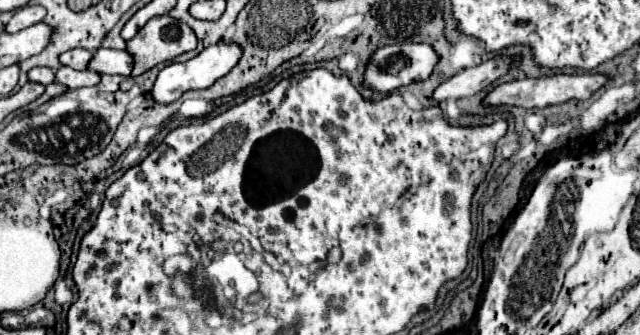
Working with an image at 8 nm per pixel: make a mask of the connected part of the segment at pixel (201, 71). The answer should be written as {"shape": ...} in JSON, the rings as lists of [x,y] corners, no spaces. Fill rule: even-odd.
{"shape":[[[216,42],[208,48],[204,48],[198,56],[190,58],[188,62],[182,62],[182,64],[168,64],[166,68],[160,70],[156,82],[154,82],[154,88],[150,90],[150,96],[160,102],[160,104],[170,104],[174,100],[178,100],[186,90],[200,90],[200,88],[208,88],[212,86],[218,78],[226,76],[234,66],[236,62],[240,60],[240,46],[236,46],[236,42]]]}

